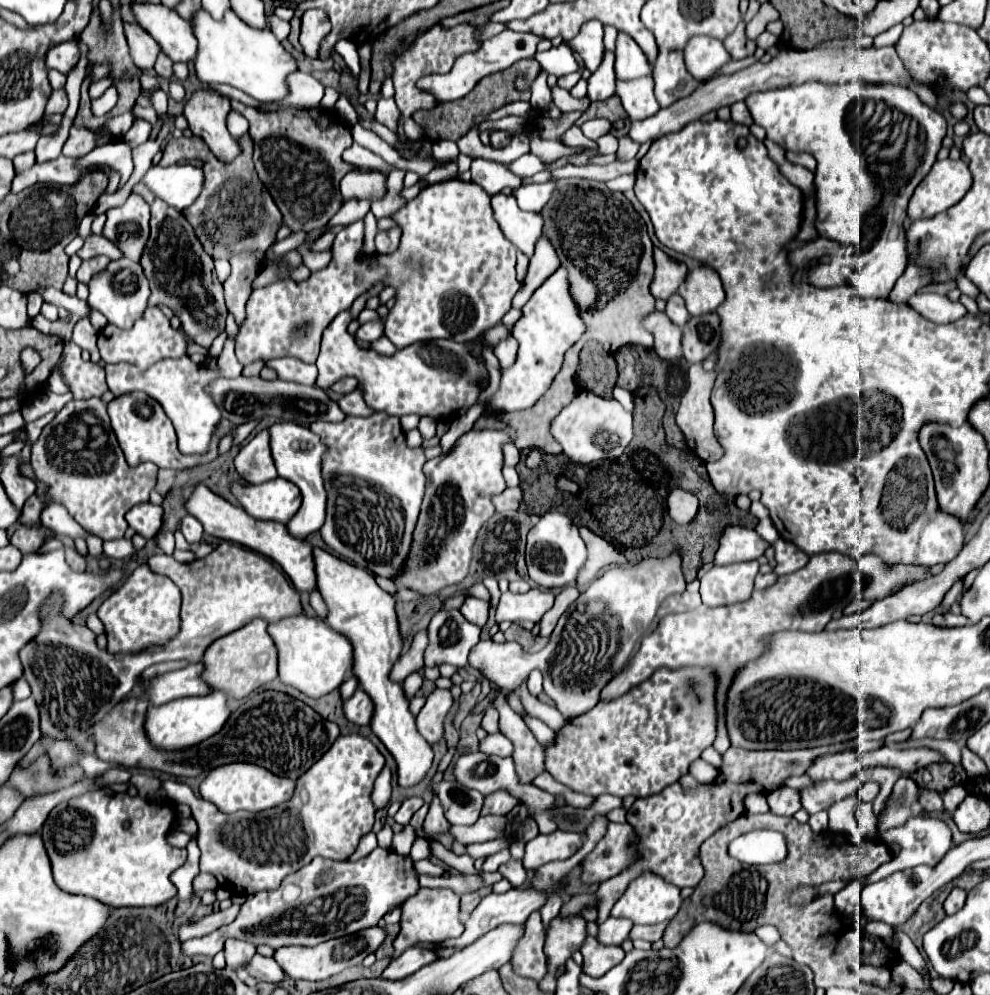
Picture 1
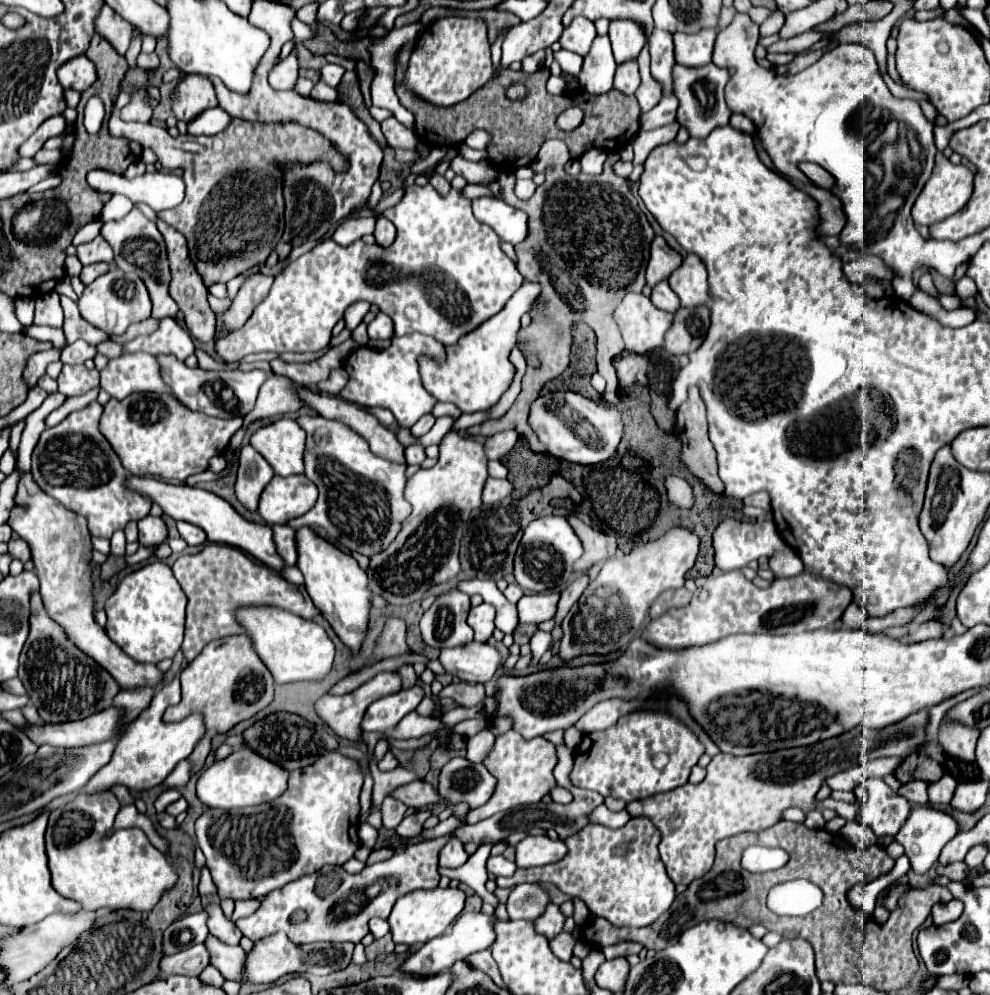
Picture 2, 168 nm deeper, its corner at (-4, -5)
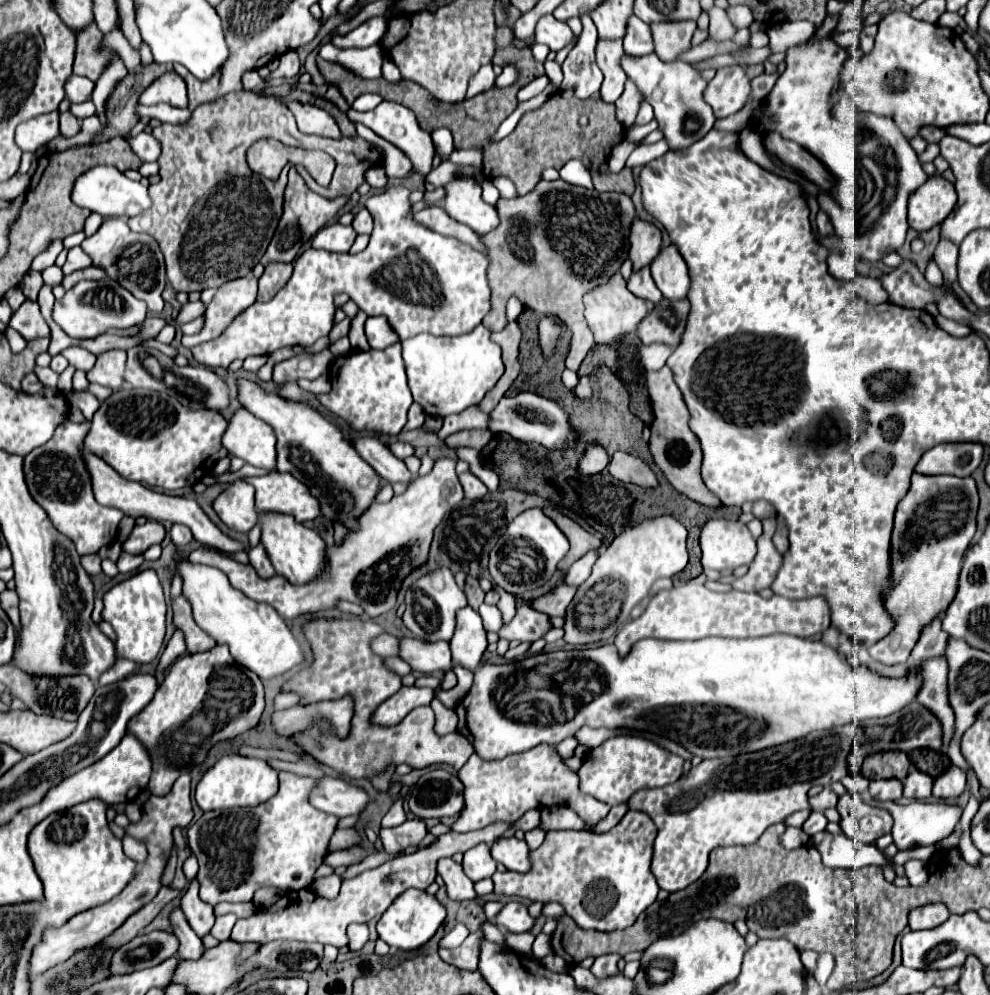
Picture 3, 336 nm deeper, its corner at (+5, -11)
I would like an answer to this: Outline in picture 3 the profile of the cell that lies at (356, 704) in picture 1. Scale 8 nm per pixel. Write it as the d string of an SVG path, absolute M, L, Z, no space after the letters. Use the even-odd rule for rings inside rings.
M416 685L400 687L400 691L396 691L390 699L386 699L376 709L376 713L372 715L372 721L374 723L380 723L380 725L388 725L388 727L390 725L396 725L414 707L430 705L432 699L434 699L434 689L430 689L430 687L416 687Z

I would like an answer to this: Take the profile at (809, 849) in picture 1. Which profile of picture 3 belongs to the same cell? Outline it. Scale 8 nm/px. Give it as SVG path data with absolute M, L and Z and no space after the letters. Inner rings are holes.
M776 823L768 827L762 837L752 843L752 845L734 845L734 847L716 847L710 853L710 865L706 873L692 883L690 887L670 893L666 901L654 901L634 925L628 929L618 929L618 931L592 931L592 929L580 929L568 915L562 915L556 919L556 931L552 933L552 949L556 955L562 955L562 959L568 965L578 965L584 957L598 957L606 953L618 953L626 955L630 951L644 951L652 941L662 939L662 937L672 937L680 935L686 927L700 919L720 919L734 923L738 919L744 919L748 929L754 931L758 937L784 937L790 943L794 943L798 949L812 949L816 953L822 951L834 951L836 943L844 939L844 935L854 933L854 899L852 899L852 887L850 887L850 877L848 869L828 869L820 861L820 853L808 845L808 847L798 847L792 851L786 851L780 847L778 839L784 831L784 823Z

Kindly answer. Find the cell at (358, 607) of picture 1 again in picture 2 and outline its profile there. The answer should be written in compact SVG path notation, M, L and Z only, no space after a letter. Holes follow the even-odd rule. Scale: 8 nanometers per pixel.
M301 527L297 531L297 547L299 547L297 567L305 575L307 593L311 595L315 607L333 627L337 637L351 649L351 653L359 655L369 629L369 609L373 597L367 573L359 567L359 563L351 555L345 555L325 539L317 537L309 527Z

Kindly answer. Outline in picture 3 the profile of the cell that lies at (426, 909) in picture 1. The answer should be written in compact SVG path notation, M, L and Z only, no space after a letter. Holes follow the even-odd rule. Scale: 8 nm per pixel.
M410 889L392 901L392 905L384 911L380 921L376 923L376 931L378 931L378 937L386 941L388 945L404 949L404 951L412 951L424 945L428 939L432 939L432 935L442 925L444 917L446 917L446 909L438 903L436 897L420 889Z

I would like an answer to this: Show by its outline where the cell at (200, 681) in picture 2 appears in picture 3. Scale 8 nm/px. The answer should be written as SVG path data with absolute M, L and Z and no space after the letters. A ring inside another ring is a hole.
M216 645L204 653L188 653L178 657L164 675L164 681L158 685L158 691L138 715L128 723L128 733L132 733L148 751L152 761L152 775L146 789L152 795L166 795L174 781L190 771L194 765L200 765L210 747L218 741L228 741L244 731L258 725L264 711L264 693L262 687L240 687L242 673L236 661L232 659L228 647ZM224 667L224 685L212 685L214 669Z

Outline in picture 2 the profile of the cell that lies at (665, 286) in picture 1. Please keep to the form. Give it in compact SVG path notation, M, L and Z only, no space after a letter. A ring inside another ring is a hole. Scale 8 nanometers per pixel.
M655 237L651 243L651 259L647 265L647 285L655 287L657 283L661 283L663 279L669 279L669 275L681 267L683 257L669 249L663 237Z

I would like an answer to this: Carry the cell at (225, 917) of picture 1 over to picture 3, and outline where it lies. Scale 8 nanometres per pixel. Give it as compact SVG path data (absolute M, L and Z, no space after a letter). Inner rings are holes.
M152 931L138 935L130 943L114 951L110 959L110 975L124 975L154 967L164 959L170 959L178 951L178 939L166 931Z

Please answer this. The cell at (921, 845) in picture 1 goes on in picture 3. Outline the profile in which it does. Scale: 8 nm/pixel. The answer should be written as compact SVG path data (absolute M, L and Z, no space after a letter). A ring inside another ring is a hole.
M912 801L908 805L896 805L896 803L880 803L880 807L886 807L894 817L892 837L898 849L908 849L912 845L936 845L942 839L946 839L954 827L960 821L962 807L958 805L946 805L946 803L926 803L926 801Z

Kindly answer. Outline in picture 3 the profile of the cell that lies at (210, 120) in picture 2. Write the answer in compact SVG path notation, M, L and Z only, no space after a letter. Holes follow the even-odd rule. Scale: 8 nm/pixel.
M160 103L160 105L152 105L152 107L136 105L136 115L138 117L156 117L156 119L168 121L168 123L184 123L184 119L190 115L190 111Z

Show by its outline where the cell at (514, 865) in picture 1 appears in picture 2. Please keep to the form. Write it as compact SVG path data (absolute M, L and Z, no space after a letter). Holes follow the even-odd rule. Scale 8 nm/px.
M499 855L499 857L489 857L487 859L487 871L493 873L495 877L499 877L499 875L501 877L511 877L517 871L517 865L513 861L505 859L503 855Z

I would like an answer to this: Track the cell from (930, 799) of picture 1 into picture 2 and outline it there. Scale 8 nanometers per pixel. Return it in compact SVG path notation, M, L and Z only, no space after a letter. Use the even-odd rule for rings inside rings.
M909 781L899 789L899 795L903 795L907 801L913 805L927 805L929 795L927 795L927 783L925 781Z

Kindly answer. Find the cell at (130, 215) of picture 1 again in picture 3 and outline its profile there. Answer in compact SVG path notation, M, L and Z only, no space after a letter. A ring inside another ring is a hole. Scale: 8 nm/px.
M108 217L92 237L82 241L80 247L90 255L92 265L102 267L110 279L116 279L132 295L146 301L148 311L154 311L154 313L162 311L164 307L162 291L166 287L166 269L164 269L162 251L154 237L130 231L124 217Z

